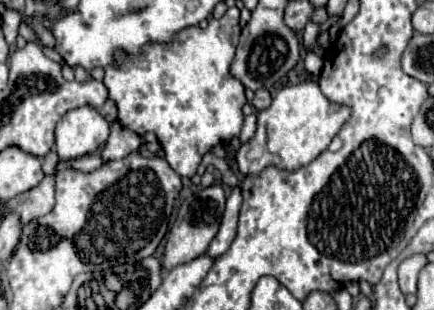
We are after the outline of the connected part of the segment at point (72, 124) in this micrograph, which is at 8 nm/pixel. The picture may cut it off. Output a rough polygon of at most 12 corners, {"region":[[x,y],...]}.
{"region":[[72,109],[56,125],[58,157],[104,147],[108,121],[98,109]]}

